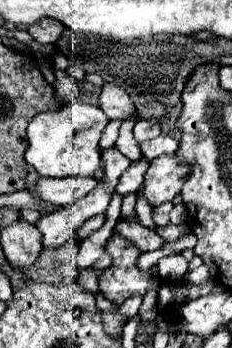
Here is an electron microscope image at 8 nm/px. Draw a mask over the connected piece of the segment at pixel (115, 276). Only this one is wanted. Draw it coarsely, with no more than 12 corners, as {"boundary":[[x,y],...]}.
{"boundary":[[121,235],[107,241],[113,263],[99,277],[101,293],[117,305],[145,295],[149,275],[137,269],[141,251]]}

